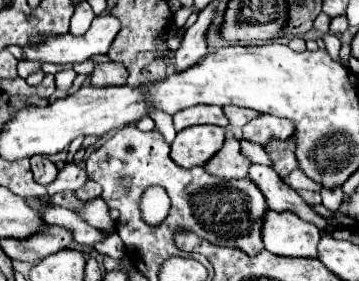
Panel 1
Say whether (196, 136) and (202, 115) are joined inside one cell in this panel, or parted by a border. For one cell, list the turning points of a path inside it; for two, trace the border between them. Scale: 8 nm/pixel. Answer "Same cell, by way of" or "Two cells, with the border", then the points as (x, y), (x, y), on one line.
Two cells, with the border (177, 132), (186, 130), (188, 127), (193, 126), (215, 125), (227, 129)

